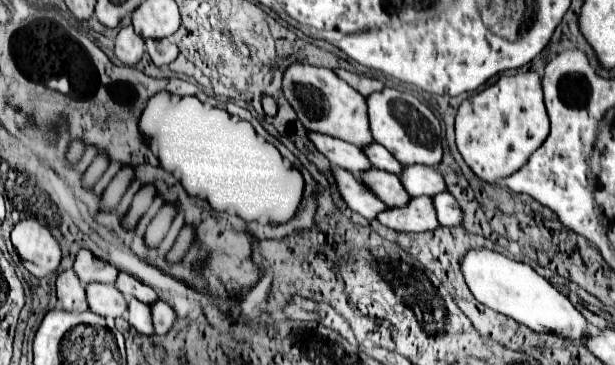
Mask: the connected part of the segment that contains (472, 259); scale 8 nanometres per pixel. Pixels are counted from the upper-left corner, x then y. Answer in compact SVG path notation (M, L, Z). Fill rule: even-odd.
M481 248L481 250L471 250L463 258L461 270L467 286L471 288L471 294L491 310L501 312L535 332L551 332L571 340L583 340L589 336L587 320L583 318L583 314L531 266L515 262L499 252Z

